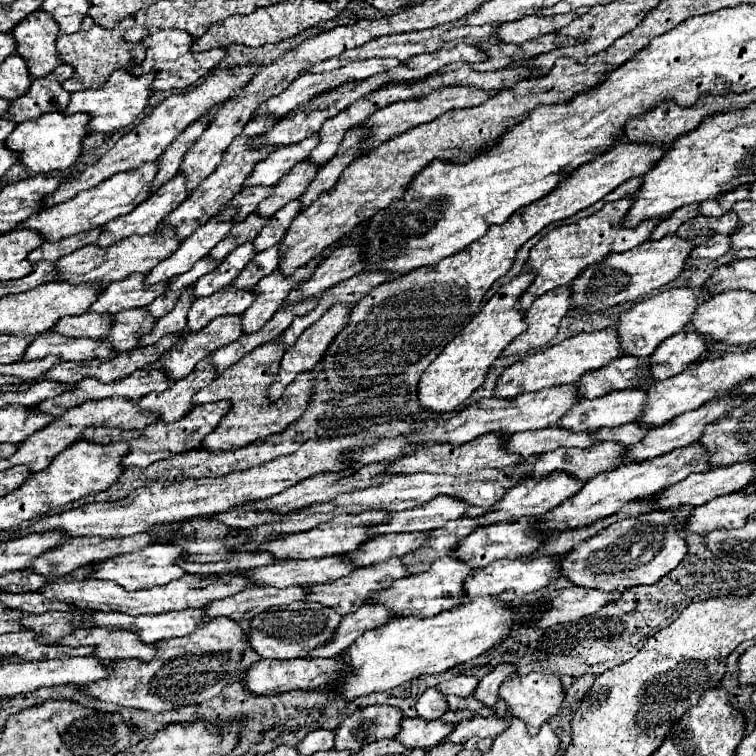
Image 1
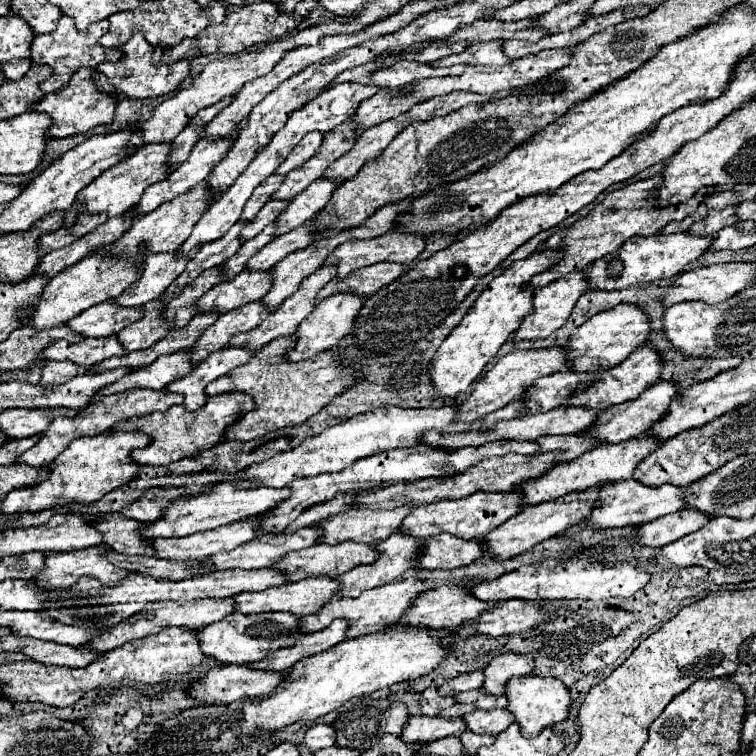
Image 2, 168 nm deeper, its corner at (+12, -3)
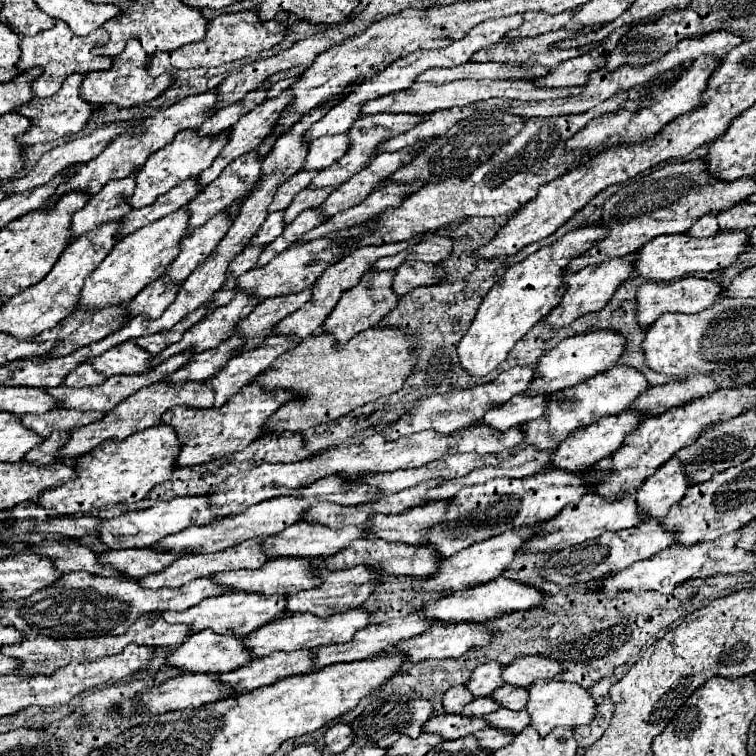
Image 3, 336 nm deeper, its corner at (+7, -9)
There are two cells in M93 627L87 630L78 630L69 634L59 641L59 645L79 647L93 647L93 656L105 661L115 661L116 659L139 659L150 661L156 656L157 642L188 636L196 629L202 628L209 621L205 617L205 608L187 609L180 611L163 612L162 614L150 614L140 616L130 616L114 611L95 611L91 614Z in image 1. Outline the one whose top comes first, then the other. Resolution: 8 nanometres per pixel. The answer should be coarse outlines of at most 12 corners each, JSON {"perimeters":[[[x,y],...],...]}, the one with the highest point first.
{"perimeters":[[[205,608],[135,617],[95,611],[93,627],[136,632],[154,645],[209,621]],[[122,628],[78,630],[59,645],[93,647],[105,661],[150,661],[156,646]]]}

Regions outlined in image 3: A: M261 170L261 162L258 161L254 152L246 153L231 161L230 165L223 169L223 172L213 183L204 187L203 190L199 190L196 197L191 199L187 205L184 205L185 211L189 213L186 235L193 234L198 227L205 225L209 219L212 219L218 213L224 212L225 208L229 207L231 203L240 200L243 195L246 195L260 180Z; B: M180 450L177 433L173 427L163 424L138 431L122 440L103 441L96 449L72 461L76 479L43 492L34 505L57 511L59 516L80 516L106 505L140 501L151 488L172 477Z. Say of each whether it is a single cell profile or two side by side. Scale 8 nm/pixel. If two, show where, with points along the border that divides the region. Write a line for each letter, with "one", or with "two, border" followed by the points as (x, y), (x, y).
A: one
B: one

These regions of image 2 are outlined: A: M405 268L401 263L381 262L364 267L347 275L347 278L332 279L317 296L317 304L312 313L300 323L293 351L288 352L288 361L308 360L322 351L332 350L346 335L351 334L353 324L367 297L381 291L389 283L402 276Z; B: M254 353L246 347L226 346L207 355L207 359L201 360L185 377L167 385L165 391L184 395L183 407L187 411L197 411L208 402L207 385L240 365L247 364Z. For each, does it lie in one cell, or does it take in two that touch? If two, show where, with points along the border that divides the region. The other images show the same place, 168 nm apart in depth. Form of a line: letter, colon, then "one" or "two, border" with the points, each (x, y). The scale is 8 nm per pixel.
A: two, border (366, 297), (355, 291), (345, 291), (330, 294), (317, 302)
B: one

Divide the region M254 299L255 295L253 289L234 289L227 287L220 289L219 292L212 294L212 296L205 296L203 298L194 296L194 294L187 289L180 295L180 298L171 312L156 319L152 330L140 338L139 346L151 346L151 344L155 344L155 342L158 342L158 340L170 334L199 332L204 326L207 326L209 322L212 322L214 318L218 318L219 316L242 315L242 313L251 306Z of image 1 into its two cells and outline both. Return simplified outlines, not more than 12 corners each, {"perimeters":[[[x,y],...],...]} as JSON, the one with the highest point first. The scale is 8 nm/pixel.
{"perimeters":[[[220,289],[196,297],[186,332],[196,333],[219,316],[242,315],[253,289]],[[184,291],[172,311],[156,319],[139,346],[186,332],[187,312],[196,297]]]}

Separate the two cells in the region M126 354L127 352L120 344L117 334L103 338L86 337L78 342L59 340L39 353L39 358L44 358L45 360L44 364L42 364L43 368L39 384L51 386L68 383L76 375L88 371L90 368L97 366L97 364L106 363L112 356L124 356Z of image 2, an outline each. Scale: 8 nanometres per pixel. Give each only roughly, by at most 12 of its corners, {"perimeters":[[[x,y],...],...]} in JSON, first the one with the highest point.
{"perimeters":[[[117,334],[59,340],[39,353],[84,371],[127,352]],[[45,360],[39,384],[68,383],[84,372],[68,360]]]}

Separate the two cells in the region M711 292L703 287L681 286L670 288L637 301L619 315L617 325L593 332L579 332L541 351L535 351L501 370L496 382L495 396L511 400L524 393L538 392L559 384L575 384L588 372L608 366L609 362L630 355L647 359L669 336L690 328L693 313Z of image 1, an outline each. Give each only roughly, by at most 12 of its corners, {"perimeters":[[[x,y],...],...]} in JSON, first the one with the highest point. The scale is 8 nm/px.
{"perimeters":[[[705,286],[648,295],[621,313],[624,355],[646,360],[690,328]],[[617,325],[579,332],[501,370],[511,400],[624,356]]]}

